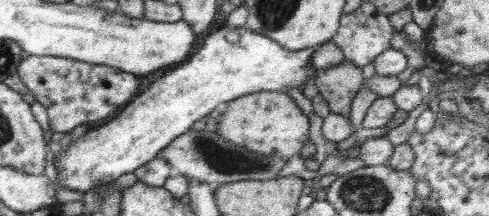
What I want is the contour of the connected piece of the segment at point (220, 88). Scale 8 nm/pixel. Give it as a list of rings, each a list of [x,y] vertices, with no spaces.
[[[224,25],[224,27],[217,30],[215,33],[208,35],[204,42],[204,45],[195,52],[190,60],[180,62],[174,68],[166,70],[165,73],[158,78],[158,80],[151,83],[148,88],[146,88],[142,93],[134,97],[134,100],[130,101],[128,105],[124,107],[124,109],[118,114],[118,116],[114,117],[111,121],[108,121],[104,125],[98,127],[97,129],[90,129],[86,132],[85,136],[79,138],[77,141],[70,143],[70,147],[67,151],[62,151],[61,154],[55,155],[56,160],[55,164],[57,169],[61,169],[61,173],[59,174],[60,183],[70,190],[80,191],[86,193],[90,190],[94,190],[95,187],[99,187],[101,183],[108,183],[115,181],[118,177],[121,177],[125,174],[133,173],[136,169],[139,169],[141,166],[147,165],[152,159],[155,159],[160,156],[163,150],[174,140],[176,137],[179,137],[183,133],[186,133],[196,121],[200,121],[203,117],[210,115],[216,107],[220,107],[221,104],[225,104],[229,101],[235,100],[237,97],[250,94],[252,92],[256,93],[259,91],[285,91],[288,87],[296,87],[298,89],[302,89],[303,84],[307,82],[308,79],[315,77],[315,70],[310,67],[310,56],[312,56],[312,52],[314,52],[316,48],[306,48],[300,49],[298,51],[292,51],[289,49],[284,49],[282,45],[276,43],[276,41],[272,41],[270,37],[266,37],[264,35],[260,35],[260,33],[256,33],[254,31],[250,31],[246,29],[245,26],[242,27],[232,27],[228,25]]]

